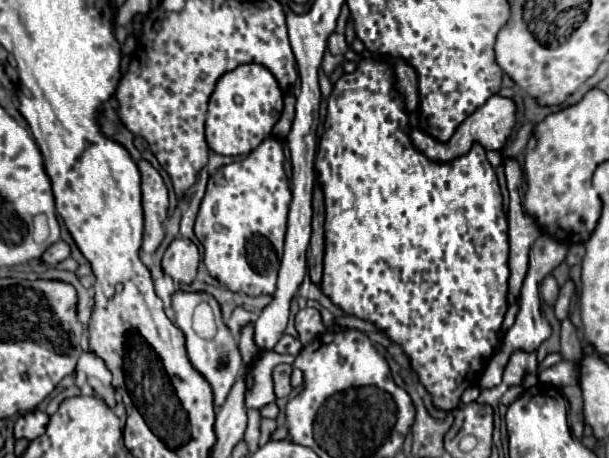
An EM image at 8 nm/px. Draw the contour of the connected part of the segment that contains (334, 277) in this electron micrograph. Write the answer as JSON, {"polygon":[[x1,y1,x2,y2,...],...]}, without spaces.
{"polygon":[[362,60,352,74,344,74,332,88,332,94,328,98,328,116,326,116,326,130,320,140,320,148,317,148,314,168,316,182,324,190,326,198,326,220,324,220,324,274,320,288,322,292,334,300,336,306,342,308,346,314,354,314,362,320,372,322,378,330,390,332,390,340,396,342,408,356,412,372,418,376,418,382,426,388,426,392,432,396,432,404,438,410,452,412,458,408,460,396,468,386,474,386,478,378,482,376,482,360,484,368,486,362,498,352,502,346,502,320,508,310,508,220,502,204,502,194,498,186,498,178,494,168,490,166,486,158,486,150,480,144,474,144,472,150,452,162,438,164,428,160,422,152,418,152,410,138,408,138,408,114,404,112,404,98,394,88,394,74,392,68,384,62,376,60]]}

